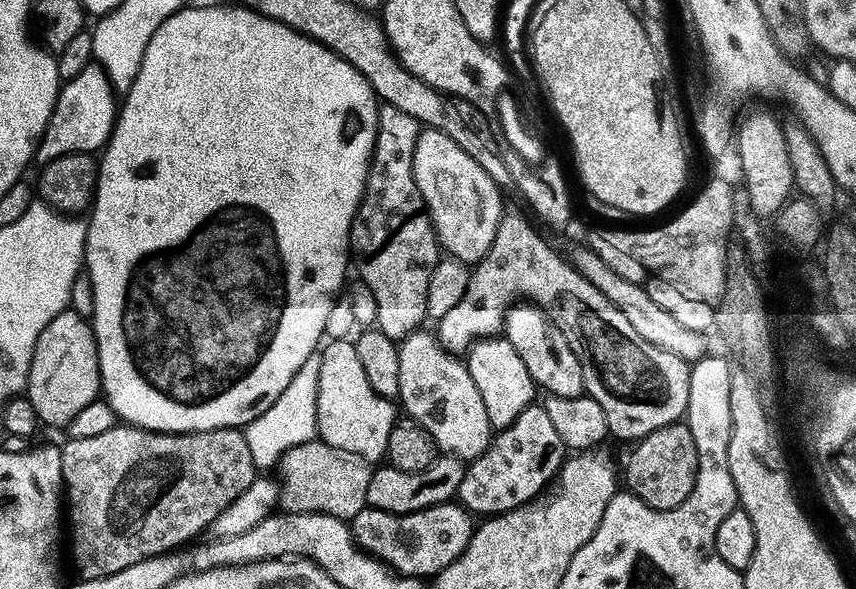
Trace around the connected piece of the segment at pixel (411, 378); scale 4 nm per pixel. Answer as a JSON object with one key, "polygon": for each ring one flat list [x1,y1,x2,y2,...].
{"polygon":[[419,328,410,333,399,343,398,354,398,397,399,403,404,403,403,411,415,419,430,432,433,442,441,453,457,456,459,460,471,462,477,460,492,441,494,429,486,414,486,405,482,403,482,394,478,394,478,386,474,386,474,378,470,378,467,363,459,355,448,352,441,346,433,331]]}

